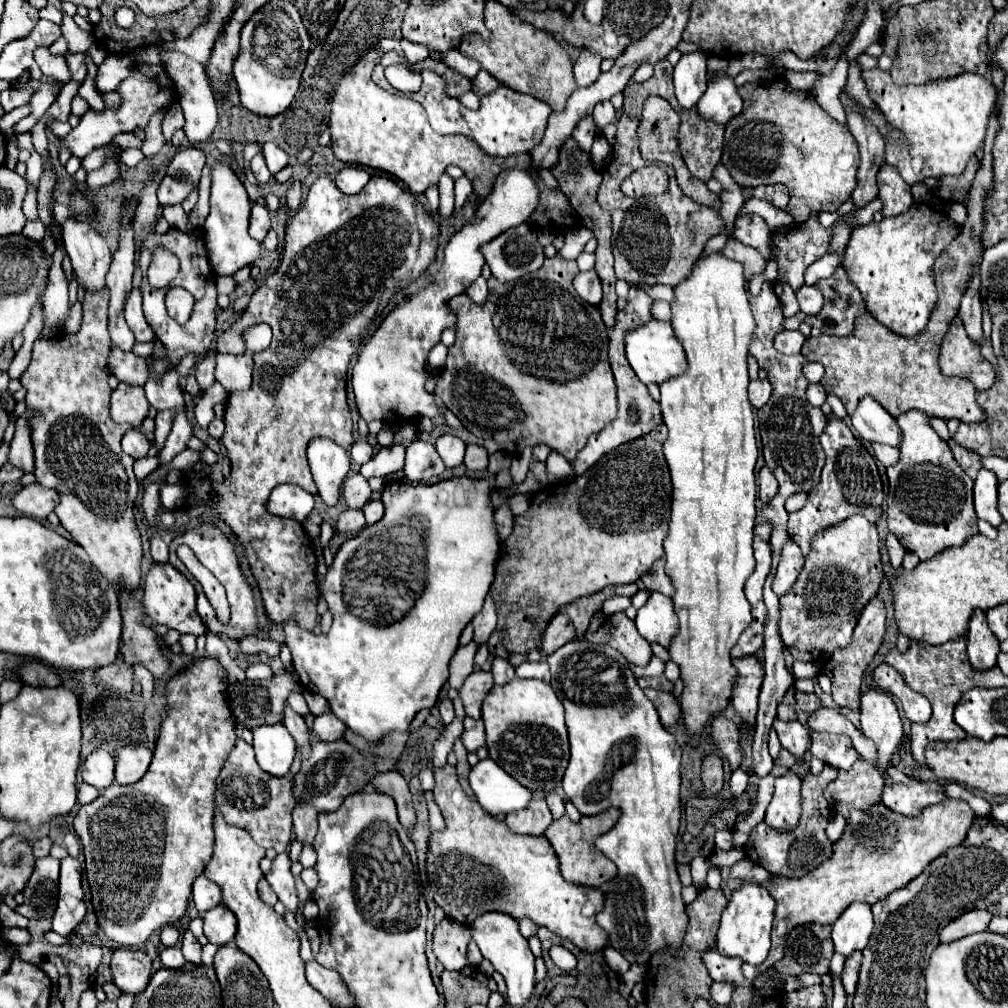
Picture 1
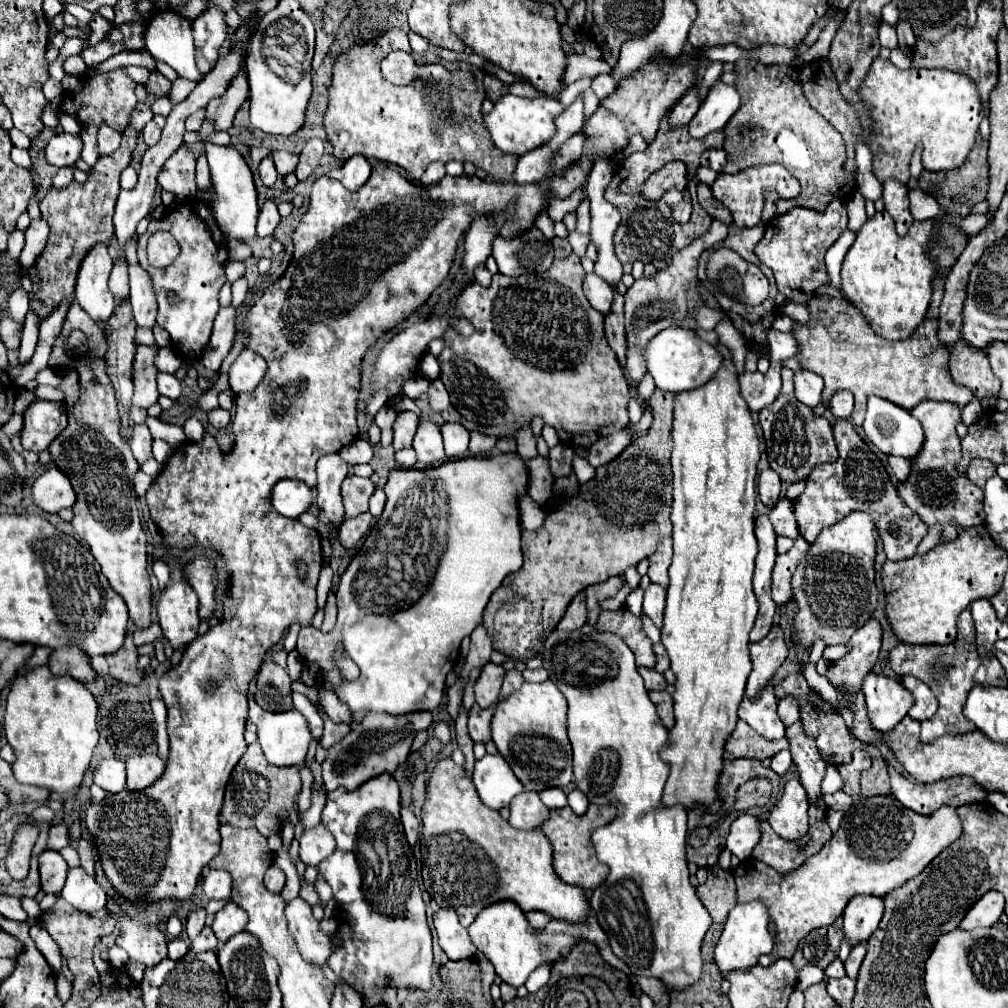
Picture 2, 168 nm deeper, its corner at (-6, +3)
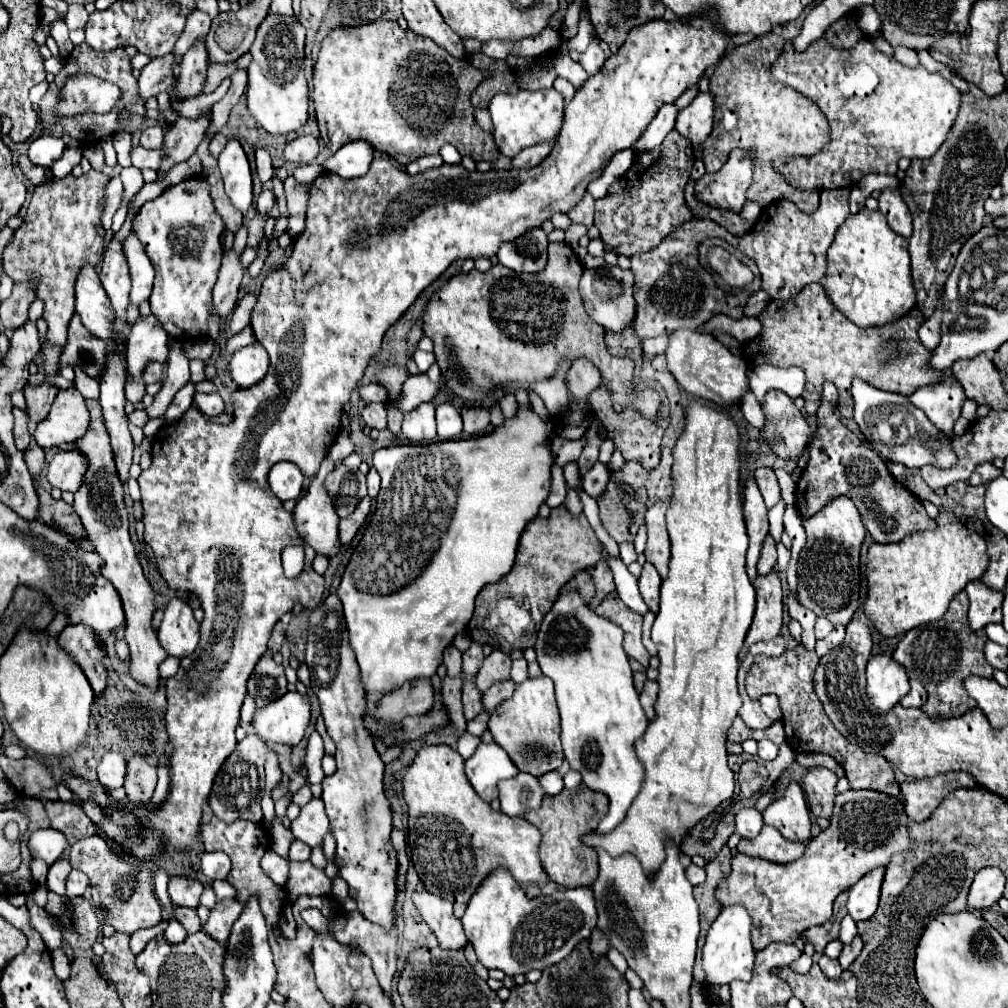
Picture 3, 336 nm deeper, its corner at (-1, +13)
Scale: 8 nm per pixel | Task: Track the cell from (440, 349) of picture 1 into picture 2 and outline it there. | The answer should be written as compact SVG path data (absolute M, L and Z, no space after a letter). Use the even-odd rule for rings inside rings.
M425 353L425 357L421 357L421 363L419 363L419 371L425 379L433 381L439 377L439 363L437 359L431 355L431 353Z

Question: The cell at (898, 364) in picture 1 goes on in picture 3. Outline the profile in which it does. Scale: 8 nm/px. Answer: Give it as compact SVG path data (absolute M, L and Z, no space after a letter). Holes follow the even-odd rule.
M810 283L788 301L770 303L758 315L758 319L764 323L764 335L744 345L748 363L754 367L762 365L762 361L776 367L802 367L806 371L804 409L808 415L814 415L820 407L824 381L832 381L838 387L838 413L842 417L852 417L850 383L854 377L882 391L900 393L906 397L910 397L918 387L942 383L946 379L944 371L930 367L932 351L926 349L918 339L918 327L924 323L924 315L918 311L918 307L884 327L858 329L858 325L832 307L830 297L820 283Z

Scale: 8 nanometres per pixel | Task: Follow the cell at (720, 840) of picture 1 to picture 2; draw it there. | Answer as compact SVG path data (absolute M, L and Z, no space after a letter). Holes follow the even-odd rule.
M743 813L731 825L731 831L727 835L727 849L737 859L743 861L743 859L749 859L751 857L751 851L759 843L759 839L761 839L759 819L755 815Z

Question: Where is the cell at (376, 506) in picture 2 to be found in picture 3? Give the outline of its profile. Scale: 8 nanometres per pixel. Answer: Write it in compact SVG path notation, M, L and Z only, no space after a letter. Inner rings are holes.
M372 467L372 469L368 471L366 479L368 479L368 495L374 499L374 497L378 495L378 487L380 487L380 475L378 475L378 471Z

